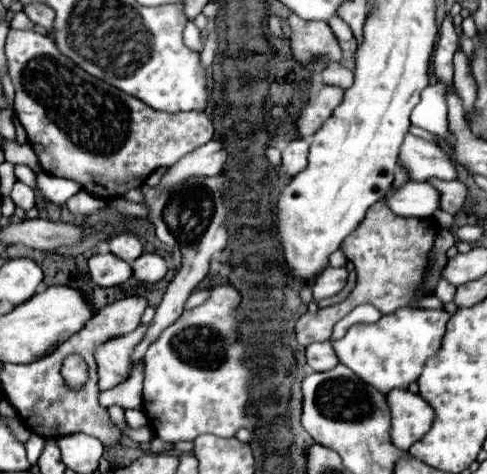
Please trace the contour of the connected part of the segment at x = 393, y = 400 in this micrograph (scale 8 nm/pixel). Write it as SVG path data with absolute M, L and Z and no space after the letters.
M393 389L387 393L387 405L391 411L391 443L407 451L417 439L421 439L433 423L433 407L421 397L405 389Z

